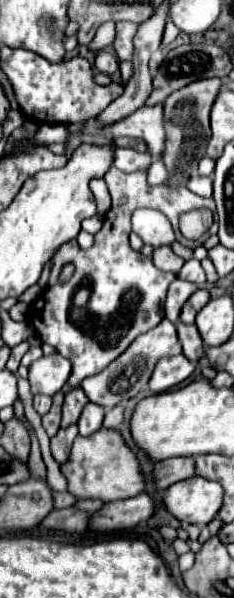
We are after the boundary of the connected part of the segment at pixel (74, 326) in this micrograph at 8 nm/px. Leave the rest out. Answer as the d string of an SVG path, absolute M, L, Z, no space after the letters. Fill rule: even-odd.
M114 166L104 176L110 196L112 208L104 216L102 230L94 236L96 242L90 250L80 250L78 242L66 242L54 254L54 266L50 272L50 282L46 292L34 302L28 310L28 322L38 330L42 342L54 346L64 358L72 362L72 374L68 384L72 388L80 386L86 376L94 376L102 372L114 358L118 358L136 336L144 334L146 330L160 324L164 318L162 306L166 298L166 290L170 282L176 280L174 272L158 270L150 256L144 256L132 250L128 242L130 234L130 216L136 208L156 208L160 210L172 224L176 238L188 246L196 248L202 246L208 236L217 234L218 219L210 230L198 240L188 240L182 236L179 228L179 216L194 208L210 208L216 214L216 206L212 198L202 198L188 188L170 188L168 184L150 186L146 180L146 172L120 172ZM66 264L74 266L74 274L68 282L60 280L60 272Z

